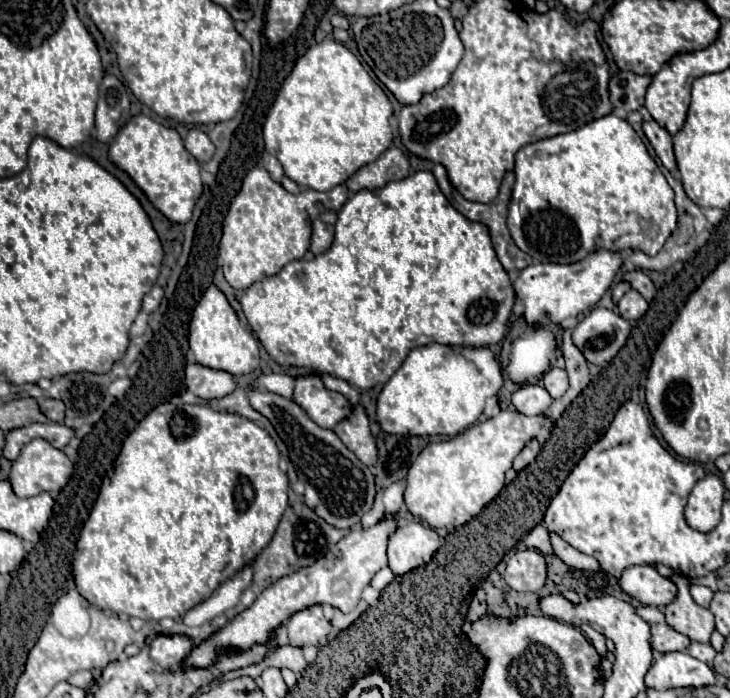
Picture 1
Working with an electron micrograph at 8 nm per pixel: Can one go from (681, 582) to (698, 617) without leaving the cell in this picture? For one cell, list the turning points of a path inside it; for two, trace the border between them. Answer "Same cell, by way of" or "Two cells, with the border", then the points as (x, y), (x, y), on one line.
Same cell, by way of (695, 616)

